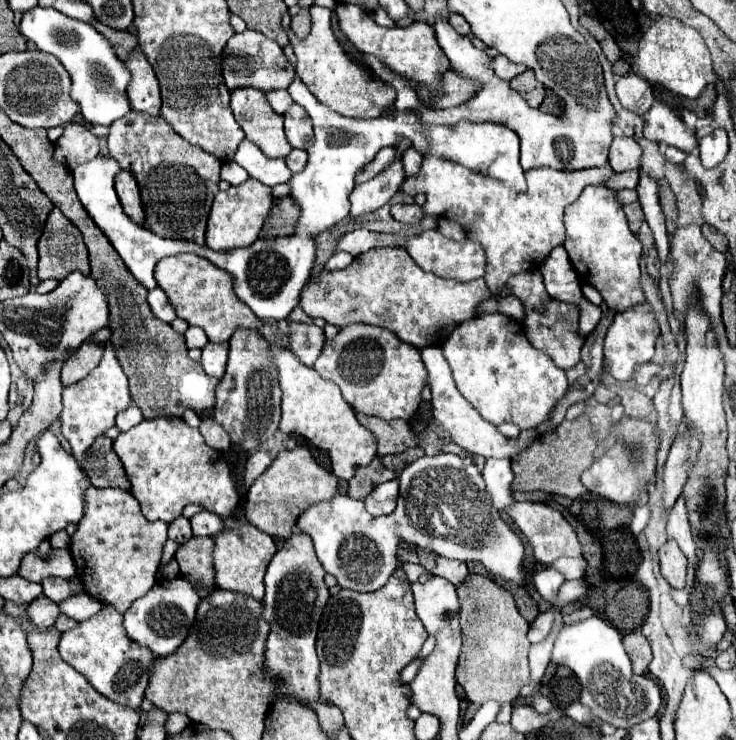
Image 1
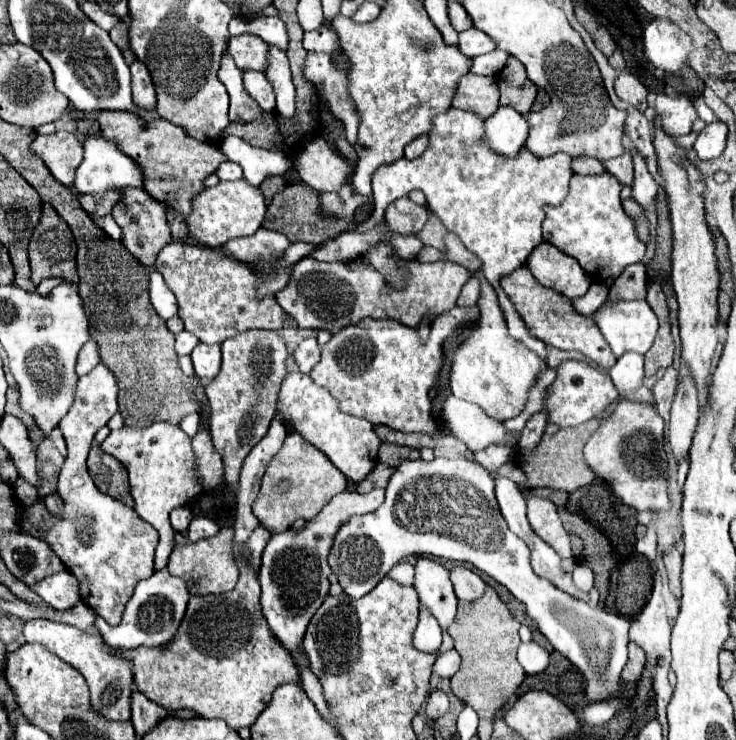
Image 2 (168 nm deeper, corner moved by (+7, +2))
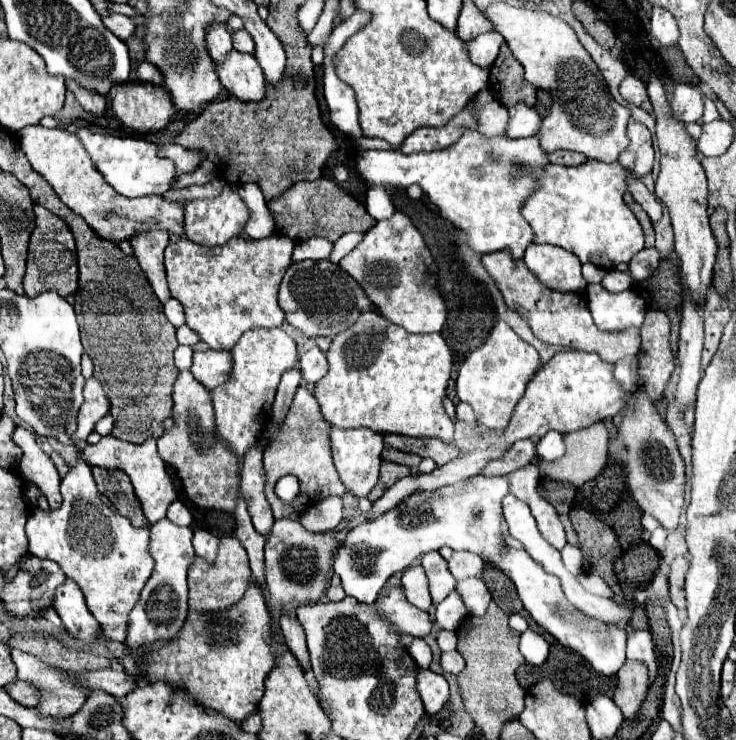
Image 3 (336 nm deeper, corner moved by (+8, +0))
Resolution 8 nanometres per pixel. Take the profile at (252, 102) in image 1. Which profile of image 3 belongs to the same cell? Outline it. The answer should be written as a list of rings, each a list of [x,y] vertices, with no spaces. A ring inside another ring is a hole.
[[[212,23],[208,27],[206,45],[208,45],[208,53],[214,61],[224,59],[224,55],[232,49],[232,35],[228,33],[224,23]]]

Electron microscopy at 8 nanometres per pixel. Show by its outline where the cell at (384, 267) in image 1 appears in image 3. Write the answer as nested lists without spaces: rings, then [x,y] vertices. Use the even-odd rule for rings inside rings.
[[[328,259],[292,263],[280,283],[278,303],[286,321],[306,337],[334,337],[354,325],[360,313],[374,309],[362,287],[348,273],[344,273],[340,265],[330,263]]]

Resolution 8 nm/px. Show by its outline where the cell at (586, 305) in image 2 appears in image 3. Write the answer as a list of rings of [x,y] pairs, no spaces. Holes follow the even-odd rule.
[[[608,271],[602,285],[612,293],[620,293],[632,287],[632,275],[630,271]]]

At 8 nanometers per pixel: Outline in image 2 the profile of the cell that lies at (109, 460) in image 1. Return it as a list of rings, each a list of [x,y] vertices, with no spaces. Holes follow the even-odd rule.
[[[93,445],[89,451],[87,467],[99,491],[109,493],[111,497],[133,507],[133,497],[129,493],[129,481],[127,481],[127,469],[113,455],[105,453],[99,445]]]

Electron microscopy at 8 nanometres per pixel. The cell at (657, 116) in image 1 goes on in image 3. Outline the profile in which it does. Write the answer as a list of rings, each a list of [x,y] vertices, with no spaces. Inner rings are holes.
[[[680,83],[680,85],[676,85],[676,89],[670,97],[670,105],[674,111],[674,119],[684,121],[684,123],[700,121],[702,111],[704,111],[704,95],[702,95],[700,87]]]

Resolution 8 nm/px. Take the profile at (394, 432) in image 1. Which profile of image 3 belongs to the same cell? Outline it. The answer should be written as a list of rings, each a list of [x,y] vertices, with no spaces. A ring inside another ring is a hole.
[[[384,435],[384,443],[420,457],[430,457],[436,465],[444,465],[458,455],[462,455],[454,445],[444,443],[442,439],[422,439],[422,437],[404,437],[404,435]]]

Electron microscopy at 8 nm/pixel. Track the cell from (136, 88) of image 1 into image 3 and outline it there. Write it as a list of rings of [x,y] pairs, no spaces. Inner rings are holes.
[[[144,61],[138,71],[136,71],[136,79],[144,81],[144,83],[152,83],[152,85],[162,85],[164,83],[164,75],[148,61]]]

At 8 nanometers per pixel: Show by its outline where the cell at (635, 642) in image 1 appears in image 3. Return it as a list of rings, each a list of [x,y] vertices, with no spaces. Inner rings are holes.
[[[626,661],[618,671],[614,703],[622,709],[624,719],[632,719],[648,693],[648,669],[642,661]]]

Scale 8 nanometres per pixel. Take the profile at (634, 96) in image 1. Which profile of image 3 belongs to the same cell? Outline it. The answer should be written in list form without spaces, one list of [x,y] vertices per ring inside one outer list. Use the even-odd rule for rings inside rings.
[[[628,75],[628,77],[622,81],[622,85],[620,85],[620,95],[622,95],[628,103],[632,103],[632,105],[636,105],[636,107],[640,107],[640,109],[644,109],[644,111],[652,111],[652,103],[650,103],[650,97],[648,97],[648,93],[646,93],[646,85],[644,85],[638,77]]]

